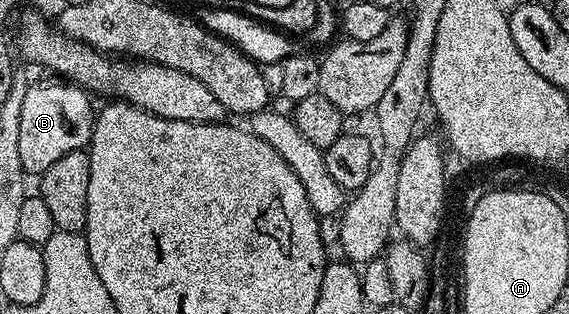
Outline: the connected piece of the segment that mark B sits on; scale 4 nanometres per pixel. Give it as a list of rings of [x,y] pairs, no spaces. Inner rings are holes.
[[[33,80],[22,98],[18,152],[22,158],[24,172],[28,175],[44,173],[53,163],[58,163],[62,155],[70,155],[70,151],[84,149],[92,139],[93,98],[80,86],[67,80],[52,80],[56,81]]]

